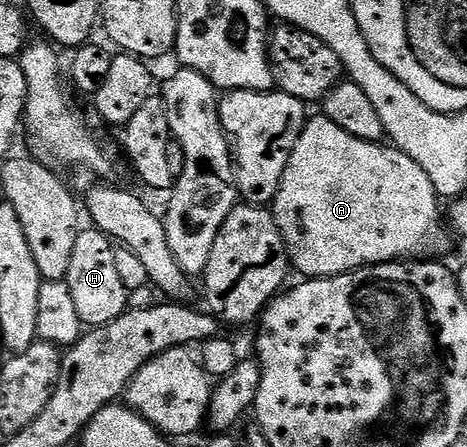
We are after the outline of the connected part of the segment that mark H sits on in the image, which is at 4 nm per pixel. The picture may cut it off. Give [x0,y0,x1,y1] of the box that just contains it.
[65,228,128,327]

